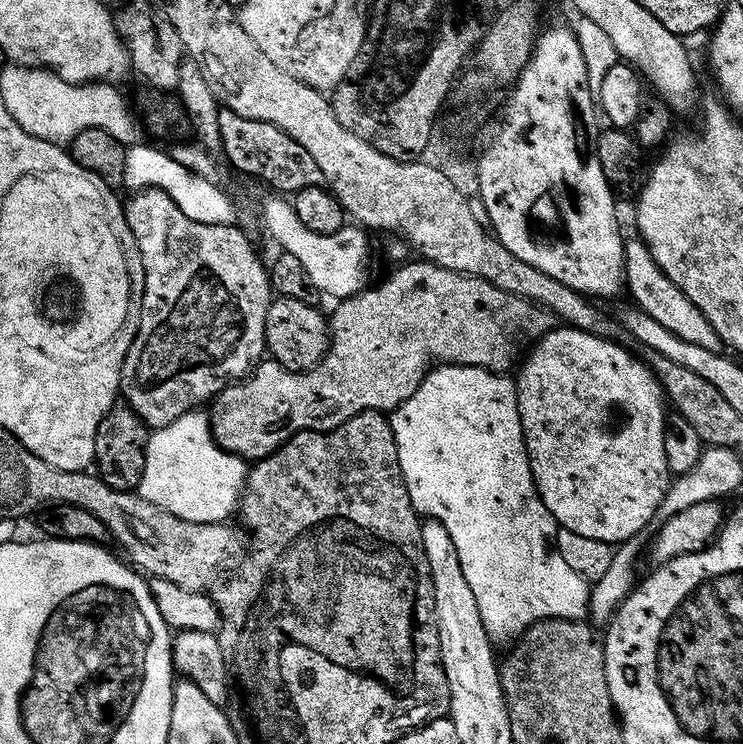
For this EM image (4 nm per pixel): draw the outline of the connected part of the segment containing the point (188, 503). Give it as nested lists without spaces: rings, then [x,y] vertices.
[[[193,410],[149,435],[138,491],[146,502],[154,502],[186,522],[219,524],[237,511],[245,475],[245,461],[216,444],[209,413]]]

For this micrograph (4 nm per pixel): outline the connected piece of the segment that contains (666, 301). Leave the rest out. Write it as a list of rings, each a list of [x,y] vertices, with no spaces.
[[[639,238],[625,239],[624,282],[627,292],[632,294],[631,303],[650,314],[654,322],[662,322],[662,326],[666,326],[670,334],[678,334],[682,342],[694,342],[694,346],[702,346],[702,350],[721,351],[722,345],[718,334],[714,334],[714,326],[706,322],[706,314],[702,314],[702,310],[698,310],[698,306],[694,306],[694,302],[690,302],[690,298],[686,298],[686,294],[682,294],[682,290],[678,290],[678,286],[674,286],[670,278],[666,278],[666,274],[662,274],[650,250]]]

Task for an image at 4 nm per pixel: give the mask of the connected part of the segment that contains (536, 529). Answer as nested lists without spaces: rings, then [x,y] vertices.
[[[442,364],[433,367],[418,386],[418,390],[414,390],[414,394],[410,394],[410,398],[406,398],[406,402],[402,402],[399,408],[391,413],[390,423],[398,450],[400,476],[404,479],[404,485],[410,494],[412,507],[421,517],[442,522],[442,526],[446,528],[446,534],[450,534],[450,542],[454,542],[454,550],[458,550],[458,562],[462,562],[462,575],[466,577],[470,591],[474,593],[474,602],[478,602],[478,614],[493,642],[515,641],[535,620],[584,620],[588,616],[589,581],[574,574],[574,570],[570,570],[569,564],[562,559],[562,554],[558,554],[554,543],[558,525],[550,510],[546,510],[534,486],[534,478],[530,474],[530,462],[526,454],[522,422],[518,414],[516,381],[511,375],[487,372],[485,368],[475,368],[465,364]]]

